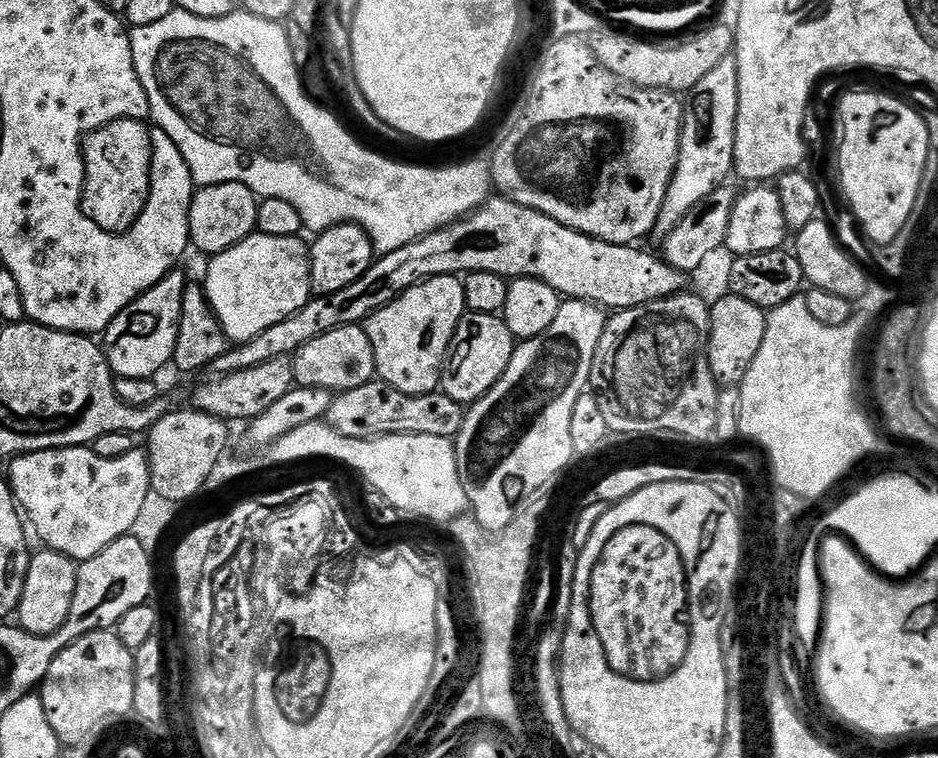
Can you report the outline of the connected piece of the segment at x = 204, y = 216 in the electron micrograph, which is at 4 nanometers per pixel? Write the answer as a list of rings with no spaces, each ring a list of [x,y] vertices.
[[[226,182],[218,186],[200,188],[192,197],[190,206],[191,247],[205,252],[205,257],[211,258],[220,252],[230,250],[238,242],[256,232],[258,218],[258,198],[246,186],[238,182]]]

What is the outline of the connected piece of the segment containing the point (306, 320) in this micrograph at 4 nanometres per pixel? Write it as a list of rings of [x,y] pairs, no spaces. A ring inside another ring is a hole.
[[[492,194],[468,216],[402,246],[402,250],[373,259],[370,270],[366,270],[358,282],[350,282],[350,286],[338,290],[338,294],[313,295],[306,306],[290,314],[290,318],[282,318],[282,322],[262,330],[262,334],[254,334],[254,338],[229,347],[222,358],[214,358],[211,375],[238,374],[238,370],[262,366],[262,362],[271,362],[273,358],[293,357],[306,342],[314,342],[314,338],[322,338],[322,334],[330,334],[330,330],[338,330],[338,326],[363,325],[369,316],[382,310],[382,306],[394,302],[394,298],[423,280],[435,276],[459,277],[469,272],[541,280],[561,297],[589,300],[605,310],[637,308],[676,296],[689,287],[690,280],[689,273],[674,270],[663,258],[655,260],[640,246],[595,240],[554,222],[554,218],[538,210],[518,206],[518,202]]]

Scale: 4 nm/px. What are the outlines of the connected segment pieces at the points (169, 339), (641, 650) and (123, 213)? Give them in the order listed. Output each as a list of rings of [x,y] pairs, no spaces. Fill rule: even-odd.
[[[173,270],[162,282],[158,282],[146,294],[142,294],[102,333],[102,347],[108,365],[117,377],[152,378],[164,367],[172,364],[176,335],[180,325],[182,294],[186,279],[180,270]]]
[[[626,526],[626,530],[618,530],[610,542],[606,542],[606,550],[602,550],[602,558],[598,566],[594,566],[592,575],[592,617],[594,618],[594,630],[598,638],[602,638],[602,650],[608,659],[608,665],[615,672],[628,676],[632,680],[660,680],[663,676],[671,674],[676,667],[686,658],[688,649],[688,626],[682,619],[688,607],[688,576],[684,573],[684,563],[670,538],[662,534],[662,530],[654,530],[654,526]]]
[[[116,119],[84,137],[83,198],[80,208],[96,226],[112,235],[128,232],[149,200],[151,129],[145,121]]]

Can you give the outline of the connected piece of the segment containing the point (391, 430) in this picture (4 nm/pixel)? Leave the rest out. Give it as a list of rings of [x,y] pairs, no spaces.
[[[374,378],[358,390],[346,390],[333,395],[326,422],[338,434],[346,438],[372,440],[375,436],[413,436],[434,434],[438,438],[452,440],[462,430],[465,405],[454,402],[439,390],[407,396],[402,390],[394,390],[385,380]]]

